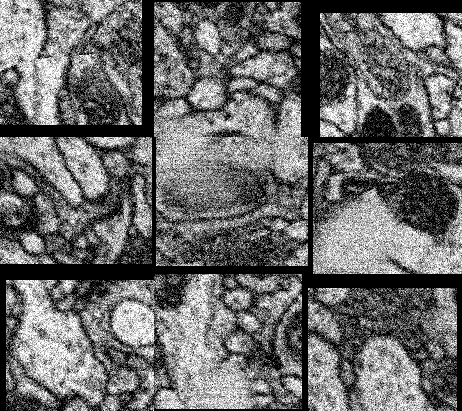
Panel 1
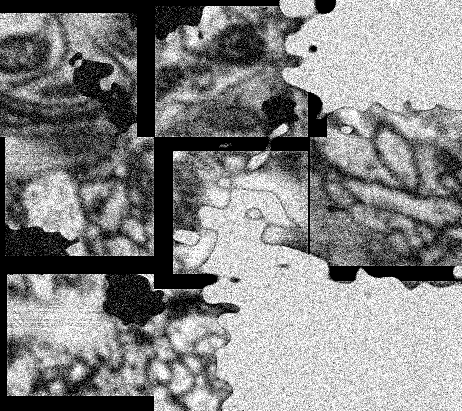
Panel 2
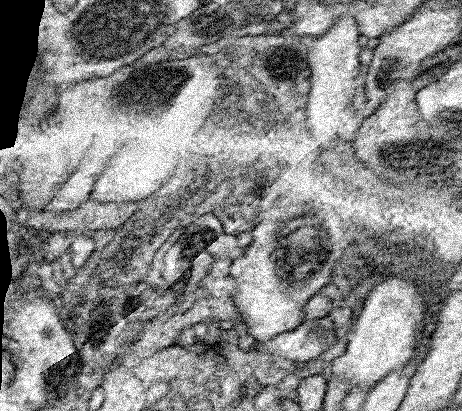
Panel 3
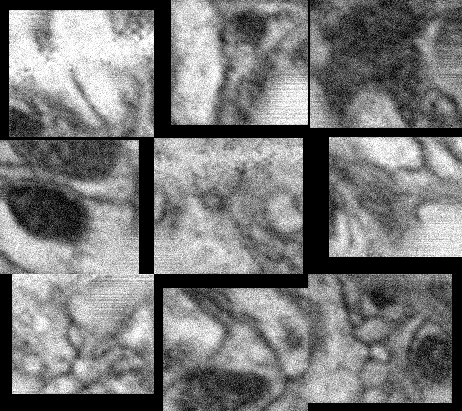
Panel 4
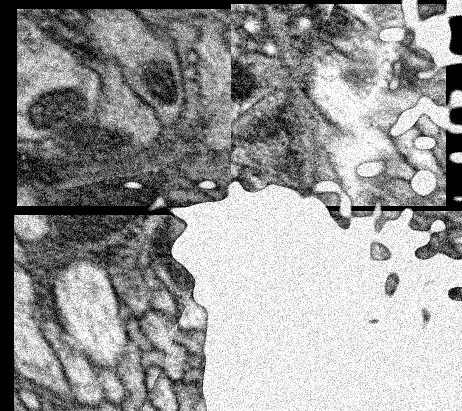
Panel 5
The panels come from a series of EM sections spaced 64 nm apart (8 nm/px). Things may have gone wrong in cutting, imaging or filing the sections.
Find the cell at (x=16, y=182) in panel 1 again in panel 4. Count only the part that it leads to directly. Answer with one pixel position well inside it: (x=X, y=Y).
(x=48, y=117)

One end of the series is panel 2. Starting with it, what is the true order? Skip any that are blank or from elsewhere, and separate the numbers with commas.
2, 5, 3, 4, 1

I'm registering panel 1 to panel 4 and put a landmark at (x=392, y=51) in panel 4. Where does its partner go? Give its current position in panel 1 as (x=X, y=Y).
(x=410, y=292)

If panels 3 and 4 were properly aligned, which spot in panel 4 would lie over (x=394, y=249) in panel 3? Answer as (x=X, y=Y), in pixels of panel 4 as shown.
(x=372, y=53)

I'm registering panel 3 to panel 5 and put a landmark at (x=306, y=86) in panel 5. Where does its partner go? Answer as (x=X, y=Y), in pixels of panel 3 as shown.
(x=226, y=91)

